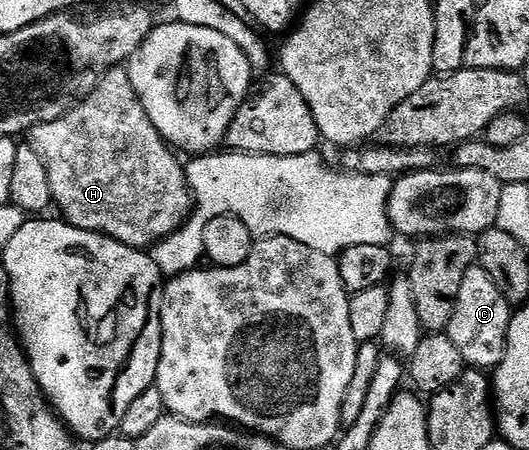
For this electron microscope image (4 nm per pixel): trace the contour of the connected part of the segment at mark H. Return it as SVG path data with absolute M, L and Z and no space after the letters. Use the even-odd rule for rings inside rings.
M124 67L106 72L90 96L55 122L30 128L27 140L47 166L56 211L62 212L58 213L65 223L79 230L118 240L132 248L149 250L178 232L195 207L189 180L185 177L185 164L177 161L178 153L166 144L151 118L147 118L147 110L143 110L143 102L139 102Z

